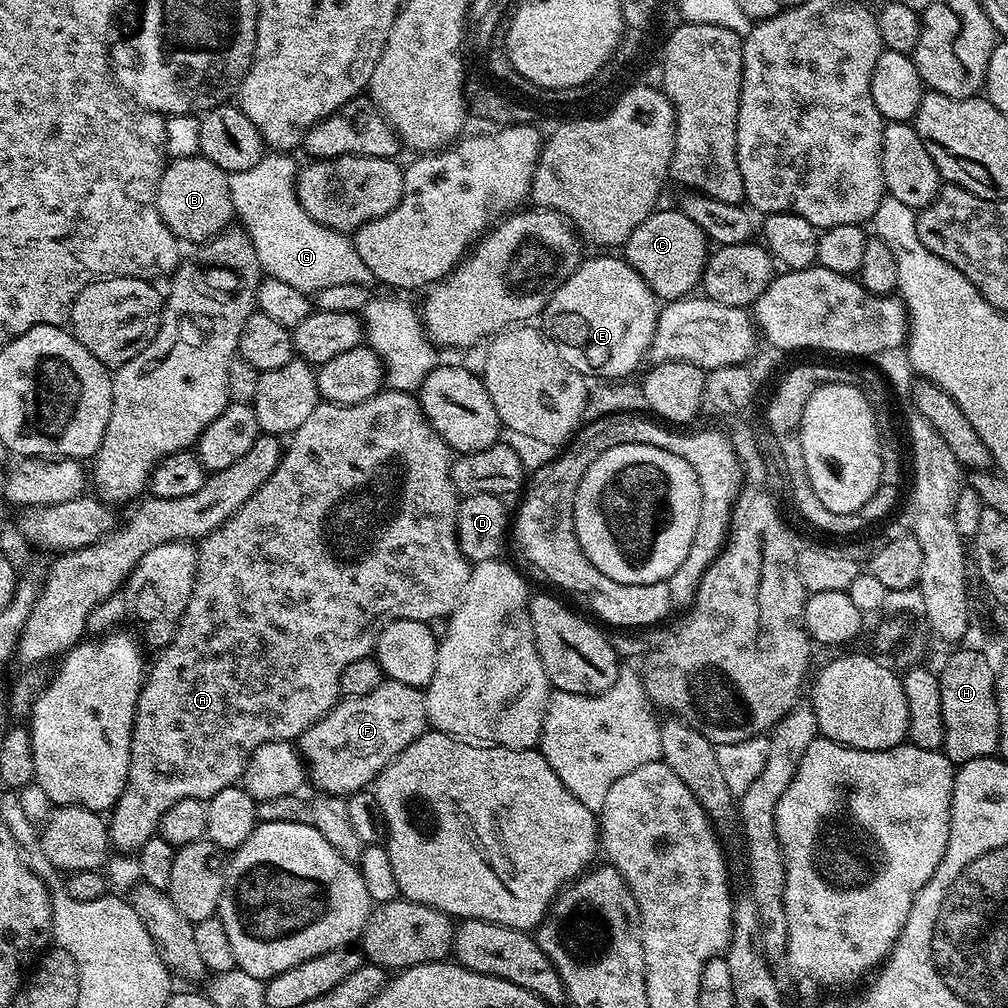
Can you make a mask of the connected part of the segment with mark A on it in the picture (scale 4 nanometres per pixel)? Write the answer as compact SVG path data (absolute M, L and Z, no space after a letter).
M381 390L377 392L376 395L366 398L366 402L358 402L357 404L330 404L321 402L317 404L314 411L311 412L310 418L306 418L306 422L302 422L302 426L298 426L298 430L291 433L289 440L292 441L286 444L286 447L283 449L280 465L276 467L274 474L270 474L268 481L264 483L222 527L217 528L215 532L211 532L209 536L205 536L203 540L199 541L196 554L196 581L194 582L192 597L186 606L186 610L182 614L172 643L162 649L159 655L157 655L160 657L158 657L153 664L151 661L150 667L146 672L144 685L141 686L140 693L138 694L136 713L134 714L134 722L132 723L132 741L130 742L130 762L128 763L126 786L122 790L119 802L111 808L110 819L108 820L108 838L111 847L115 849L117 853L139 853L141 846L143 846L150 837L157 835L162 814L166 814L166 810L170 810L170 806L174 806L174 802L178 802L182 798L194 798L195 800L207 802L211 800L214 794L218 794L222 790L233 787L233 785L243 777L246 766L248 765L248 759L254 754L254 750L258 746L262 746L266 742L274 742L275 740L287 740L289 742L299 741L302 733L306 730L310 730L310 726L314 726L314 722L321 720L341 699L340 679L342 678L342 670L346 670L346 666L350 666L350 662L358 662L358 658L373 655L376 640L382 634L382 630L387 624L395 620L422 620L425 622L433 622L432 620L441 619L440 621L443 621L445 618L451 616L457 604L459 604L460 599L464 596L468 579L472 573L472 564L462 554L460 543L458 542L458 534L456 533L458 493L455 486L452 485L452 461L454 456L445 440L433 430L432 424L425 418L424 410L420 407L420 401L413 393Z

